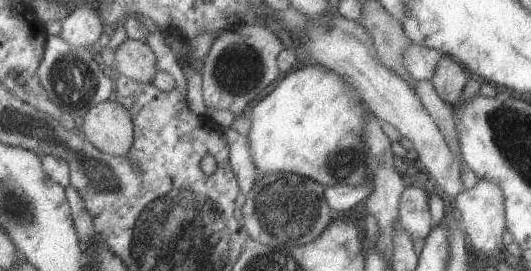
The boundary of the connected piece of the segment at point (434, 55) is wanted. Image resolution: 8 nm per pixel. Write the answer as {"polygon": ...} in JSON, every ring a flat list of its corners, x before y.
{"polygon":[[411,44,404,49,404,68,416,80,430,81,442,53,436,49]]}

